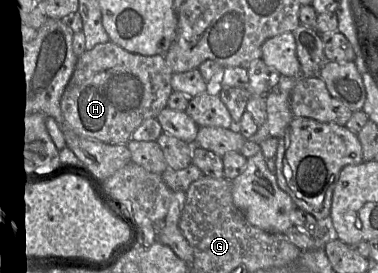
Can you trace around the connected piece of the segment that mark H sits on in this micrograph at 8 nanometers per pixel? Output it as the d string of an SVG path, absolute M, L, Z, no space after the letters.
M108 40L86 50L78 59L74 74L62 98L61 111L70 129L85 137L110 144L127 144L135 130L149 118L157 118L173 92L173 72L164 55L146 56L130 52L115 40Z

